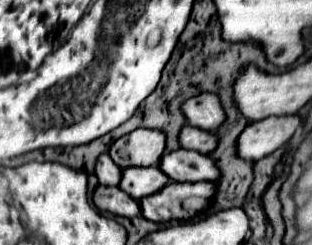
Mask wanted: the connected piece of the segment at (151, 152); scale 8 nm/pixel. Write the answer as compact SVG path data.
M136 129L128 135L116 139L110 147L110 157L118 167L150 167L158 165L164 153L166 137L156 129Z

